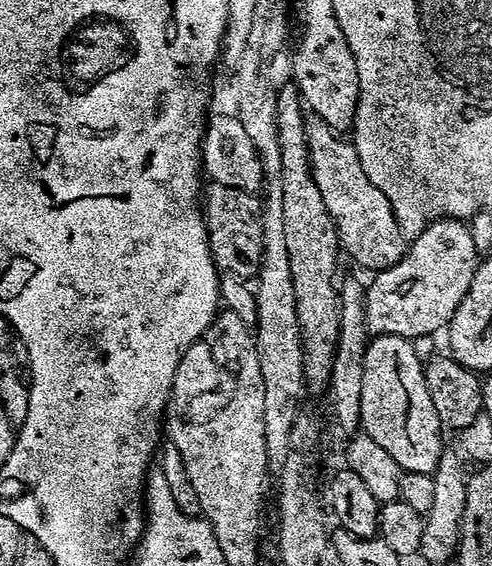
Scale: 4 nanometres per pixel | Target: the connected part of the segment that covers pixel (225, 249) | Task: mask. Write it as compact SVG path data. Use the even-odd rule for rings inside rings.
M209 183L202 192L202 215L208 231L208 245L212 261L221 273L239 278L255 277L260 271L260 259L264 249L262 230L262 204L251 192L232 186Z

